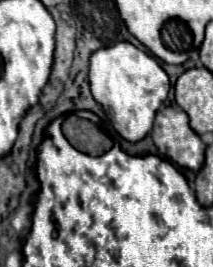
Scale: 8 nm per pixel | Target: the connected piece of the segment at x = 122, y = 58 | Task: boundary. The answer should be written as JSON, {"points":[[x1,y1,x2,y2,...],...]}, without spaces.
{"points":[[126,41,98,49,90,57,88,81,92,97,102,105,112,129,130,143,136,143,148,135,154,115,170,91,170,79,158,61]]}

